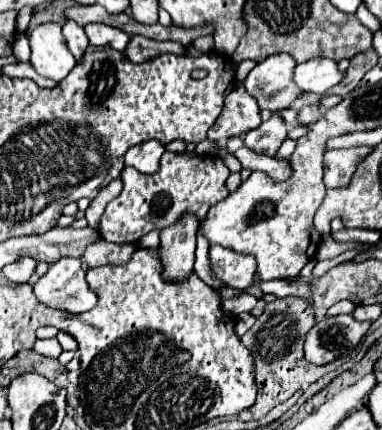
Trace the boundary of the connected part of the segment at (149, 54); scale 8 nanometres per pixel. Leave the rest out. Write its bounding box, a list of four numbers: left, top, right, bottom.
[126,35,186,63]

